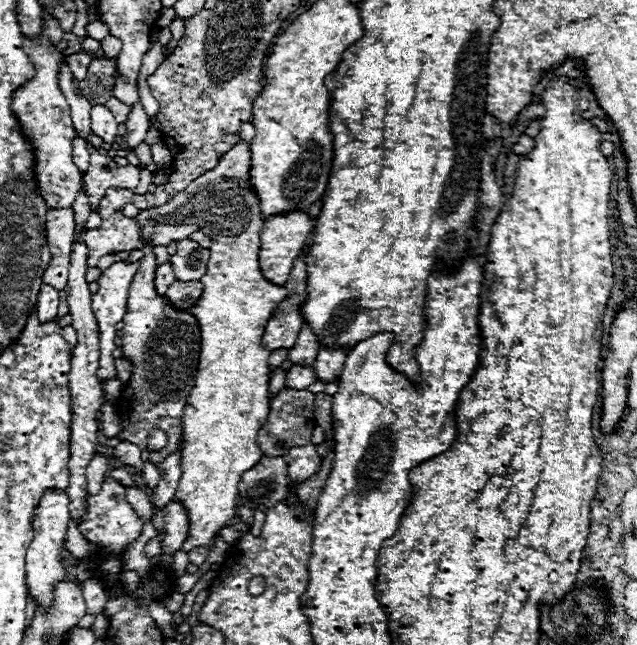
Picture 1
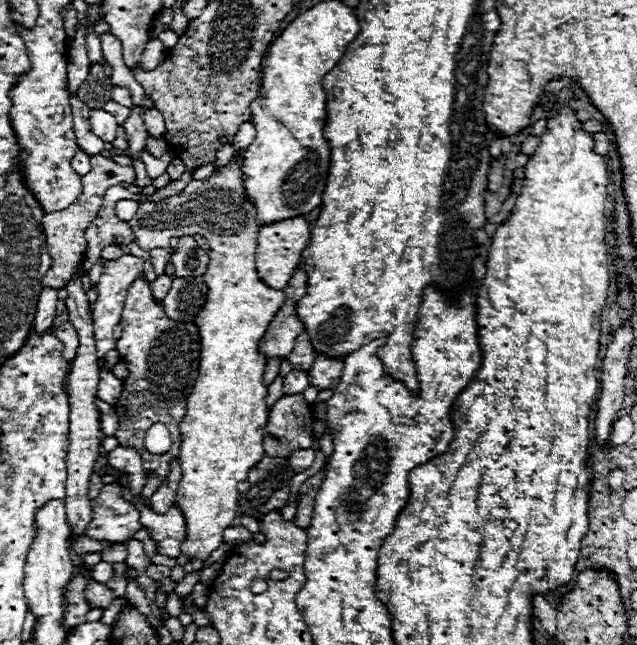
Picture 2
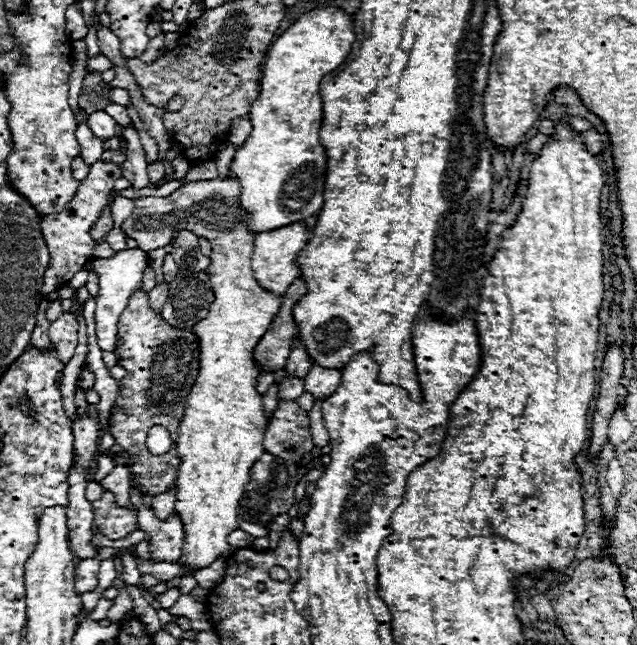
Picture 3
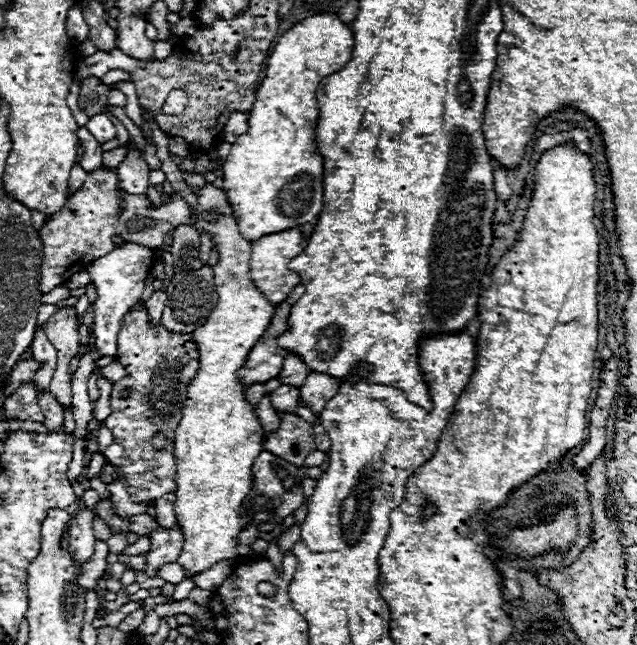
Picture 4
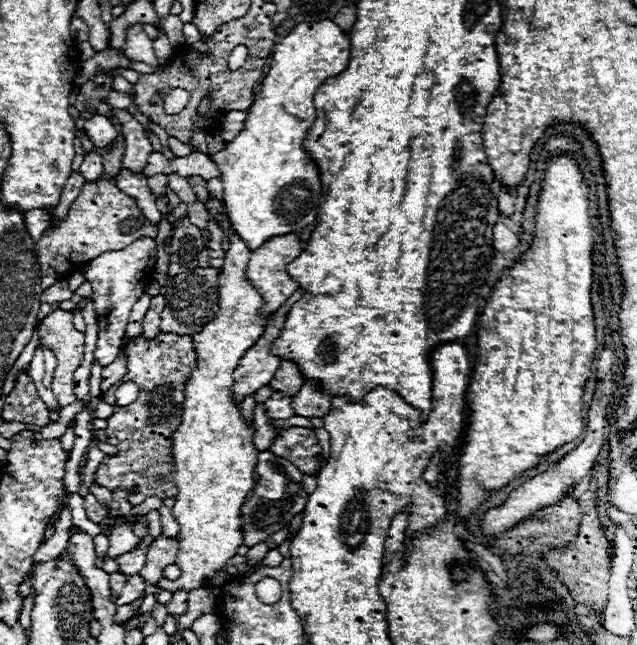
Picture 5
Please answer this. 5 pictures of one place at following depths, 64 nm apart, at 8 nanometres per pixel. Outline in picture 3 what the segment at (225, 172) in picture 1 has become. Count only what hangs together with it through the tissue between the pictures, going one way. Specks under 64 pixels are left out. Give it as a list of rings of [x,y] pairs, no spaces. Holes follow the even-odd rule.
[[[236,176],[226,178],[214,178],[214,180],[200,180],[200,182],[188,182],[176,192],[172,192],[166,198],[136,198],[132,216],[122,222],[122,230],[126,236],[134,238],[138,242],[138,248],[144,252],[166,248],[174,236],[174,232],[188,228],[190,232],[196,232],[196,236],[204,236],[210,240],[212,252],[210,254],[210,266],[206,269],[210,276],[214,302],[208,308],[208,316],[200,320],[200,324],[194,326],[194,332],[200,340],[200,376],[196,378],[196,384],[192,386],[184,418],[178,426],[178,438],[176,448],[180,456],[178,466],[178,478],[176,478],[176,514],[180,516],[184,524],[184,546],[180,562],[186,562],[188,566],[206,568],[210,566],[220,554],[230,556],[232,546],[228,544],[226,536],[236,530],[238,522],[238,502],[244,492],[244,484],[248,484],[248,472],[256,460],[264,454],[262,438],[266,430],[266,416],[264,416],[264,404],[262,394],[256,390],[256,380],[260,376],[260,368],[256,368],[254,360],[254,348],[260,342],[260,338],[266,334],[268,326],[272,324],[280,304],[282,296],[274,296],[272,292],[264,290],[252,272],[252,252],[254,252],[254,234],[248,230],[246,220],[250,214],[240,206],[238,202],[240,184]]]

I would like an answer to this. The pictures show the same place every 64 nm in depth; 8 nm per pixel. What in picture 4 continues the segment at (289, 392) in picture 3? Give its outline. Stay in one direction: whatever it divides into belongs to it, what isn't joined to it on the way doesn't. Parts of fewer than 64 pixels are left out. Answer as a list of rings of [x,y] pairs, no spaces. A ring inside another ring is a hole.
[[[286,384],[272,392],[272,404],[278,412],[284,412],[284,410],[294,412],[298,398],[300,398],[300,388],[292,388],[292,386],[286,386]]]

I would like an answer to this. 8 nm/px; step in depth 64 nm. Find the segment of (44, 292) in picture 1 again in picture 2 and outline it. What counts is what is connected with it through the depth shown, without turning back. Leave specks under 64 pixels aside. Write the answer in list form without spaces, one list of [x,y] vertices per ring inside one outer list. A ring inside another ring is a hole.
[[[42,288],[38,298],[38,308],[36,308],[36,318],[34,318],[34,326],[38,332],[44,332],[52,326],[56,318],[56,302],[58,302],[56,290]]]

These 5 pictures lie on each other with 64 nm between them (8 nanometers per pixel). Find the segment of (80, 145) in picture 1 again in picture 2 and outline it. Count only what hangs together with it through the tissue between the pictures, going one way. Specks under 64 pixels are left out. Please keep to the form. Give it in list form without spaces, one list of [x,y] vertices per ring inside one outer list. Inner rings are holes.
[[[82,148],[76,150],[76,154],[74,154],[74,158],[72,158],[72,168],[74,168],[80,176],[84,176],[84,174],[90,170],[90,156],[84,154]]]

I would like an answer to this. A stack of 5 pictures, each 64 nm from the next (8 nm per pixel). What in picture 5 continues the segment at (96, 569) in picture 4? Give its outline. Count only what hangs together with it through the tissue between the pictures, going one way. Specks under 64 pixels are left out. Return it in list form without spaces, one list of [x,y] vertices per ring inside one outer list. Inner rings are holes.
[[[100,534],[100,536],[94,538],[94,544],[96,544],[96,566],[102,568],[104,558],[106,558],[106,552],[108,552],[108,538]]]

